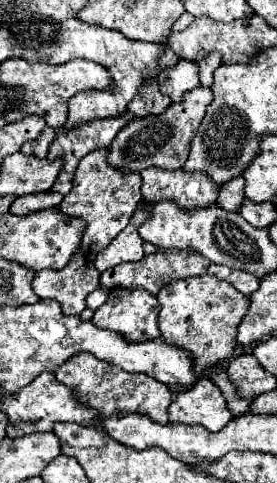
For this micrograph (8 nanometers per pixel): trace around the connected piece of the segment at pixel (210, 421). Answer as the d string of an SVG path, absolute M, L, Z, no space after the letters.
M204 377L170 403L168 419L170 423L202 425L208 431L220 431L232 419L232 413L226 409L222 391Z

